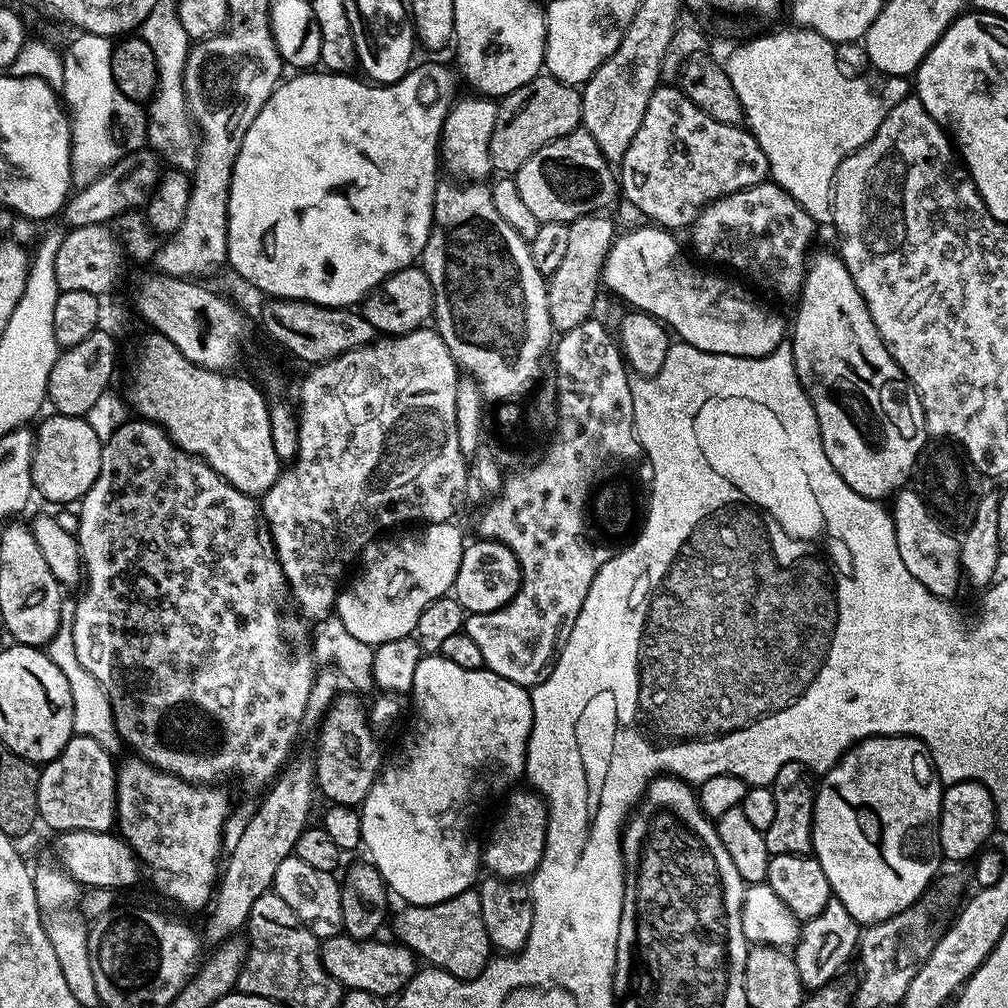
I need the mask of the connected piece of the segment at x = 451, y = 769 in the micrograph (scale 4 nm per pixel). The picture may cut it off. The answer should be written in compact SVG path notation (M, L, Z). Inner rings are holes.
M424 654L418 670L414 670L410 699L412 725L400 749L389 760L387 757L358 811L362 818L363 851L368 851L367 859L382 874L389 893L393 897L401 896L405 905L430 906L469 891L481 875L482 848L472 841L468 820L483 810L491 796L507 793L515 785L512 783L525 775L532 698L529 689L485 667L462 670L462 666L446 662L438 654Z

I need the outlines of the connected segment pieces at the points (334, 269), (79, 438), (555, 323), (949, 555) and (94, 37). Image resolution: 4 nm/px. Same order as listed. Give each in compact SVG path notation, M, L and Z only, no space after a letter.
M417 63L396 84L374 84L365 82L363 79L360 79L361 81L355 80L355 75L352 74L341 74L327 70L304 70L299 74L292 74L289 80L287 77L283 82L277 84L274 94L270 94L266 106L262 106L262 110L258 110L258 118L254 118L254 122L250 122L250 130L246 130L246 138L242 138L240 153L234 162L232 185L230 186L230 194L228 195L228 259L226 264L229 269L232 267L246 283L253 284L260 292L265 292L265 297L268 298L278 300L305 300L311 304L326 306L327 308L352 308L353 306L359 305L364 297L369 296L386 278L390 278L398 270L413 267L423 257L424 247L430 238L430 230L432 229L434 194L436 193L438 183L438 177L436 177L436 162L438 166L440 133L444 130L444 119L448 111L452 109L454 97L457 95L457 92L456 84L452 81L452 72L450 69L443 68L440 64L419 64Z
M46 416L34 428L32 486L39 499L41 496L52 504L75 505L84 499L90 486L94 486L94 478L98 478L100 473L104 449L102 436L87 424L89 421L83 416Z
M587 212L584 216L579 216L576 220L572 221L571 224L568 225L568 229L570 230L570 234L568 235L567 249L566 255L564 255L563 261L558 265L558 270L554 270L554 274L552 276L547 277L548 282L548 305L550 306L550 322L552 323L553 329L557 333L563 334L569 332L570 330L574 330L574 326L578 326L582 322L586 322L592 315L592 307L596 304L596 284L598 288L598 281L602 276L602 269L604 267L604 259L608 257L608 251L610 250L610 246L613 242L616 241L618 235L618 227L616 228L616 224L614 221L608 217L608 214L601 214L599 212Z
M912 486L901 488L895 496L891 497L890 515L894 526L894 538L898 542L898 554L902 554L902 562L906 565L906 570L910 570L910 574L914 574L914 578L918 578L918 582L922 582L922 586L926 586L926 590L930 590L930 594L952 598L952 595L959 590L960 584L962 585L960 545L957 537L955 535L952 537L953 533L932 515L926 502Z
M80 32L76 36L62 54L64 78L60 94L71 126L71 180L73 187L79 190L92 185L106 169L111 168L122 157L141 151L145 147L148 138L148 118L143 105L122 93L114 80L113 39L89 32Z

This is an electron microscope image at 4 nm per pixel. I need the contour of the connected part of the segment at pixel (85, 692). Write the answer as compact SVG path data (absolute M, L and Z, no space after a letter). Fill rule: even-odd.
M66 596L62 602L59 628L54 638L46 646L49 658L58 670L65 675L70 685L71 697L74 701L74 726L73 733L79 736L93 738L100 746L106 749L113 756L117 755L119 748L122 748L122 741L117 734L116 723L113 718L113 710L110 700L106 697L106 692L102 686L95 681L94 676L78 660L74 647L74 617L77 609L75 597Z

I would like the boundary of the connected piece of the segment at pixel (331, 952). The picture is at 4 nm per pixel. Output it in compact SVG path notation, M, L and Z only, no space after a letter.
M343 932L321 941L320 957L323 968L348 990L366 990L375 996L393 997L403 991L418 970L418 958L414 952L399 942L378 942L377 939L356 940Z

